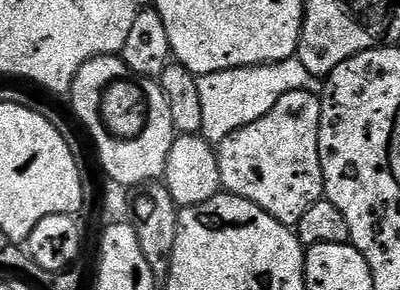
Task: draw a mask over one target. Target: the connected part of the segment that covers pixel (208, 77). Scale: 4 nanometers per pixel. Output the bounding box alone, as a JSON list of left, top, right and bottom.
[199,60,311,144]

